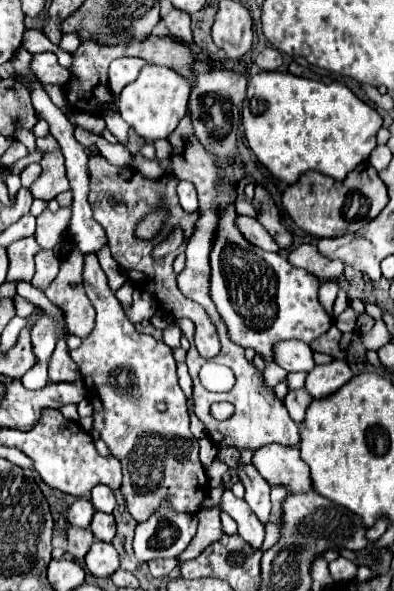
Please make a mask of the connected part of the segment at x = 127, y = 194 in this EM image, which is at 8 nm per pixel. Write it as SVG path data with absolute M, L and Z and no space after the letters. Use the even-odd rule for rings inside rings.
M92 156L90 162L88 162L88 168L90 168L90 178L92 178L88 200L90 200L90 206L94 210L94 220L104 228L104 232L108 236L108 246L112 250L112 258L126 272L128 280L134 282L138 288L144 288L160 304L160 308L166 314L172 314L174 320L190 318L196 324L196 346L198 346L200 354L204 358L216 356L218 350L220 350L220 342L218 342L214 324L210 322L206 310L200 304L184 298L180 294L178 286L176 286L176 274L172 270L172 262L174 262L176 254L170 254L162 260L154 260L150 256L152 246L157 243L156 237L159 241L162 240L164 230L166 236L169 227L182 226L184 232L186 232L186 240L188 240L194 234L196 220L200 218L200 210L186 212L178 204L178 196L176 196L178 178L176 176L164 176L158 182L152 182L152 180L146 180L136 168L128 168L128 166L118 168L118 166L112 166L106 158L100 158L100 156ZM166 198L170 198L170 202L166 202ZM154 212L164 212L166 214L164 226L152 240L140 240L136 236L136 226L146 216L150 216Z

